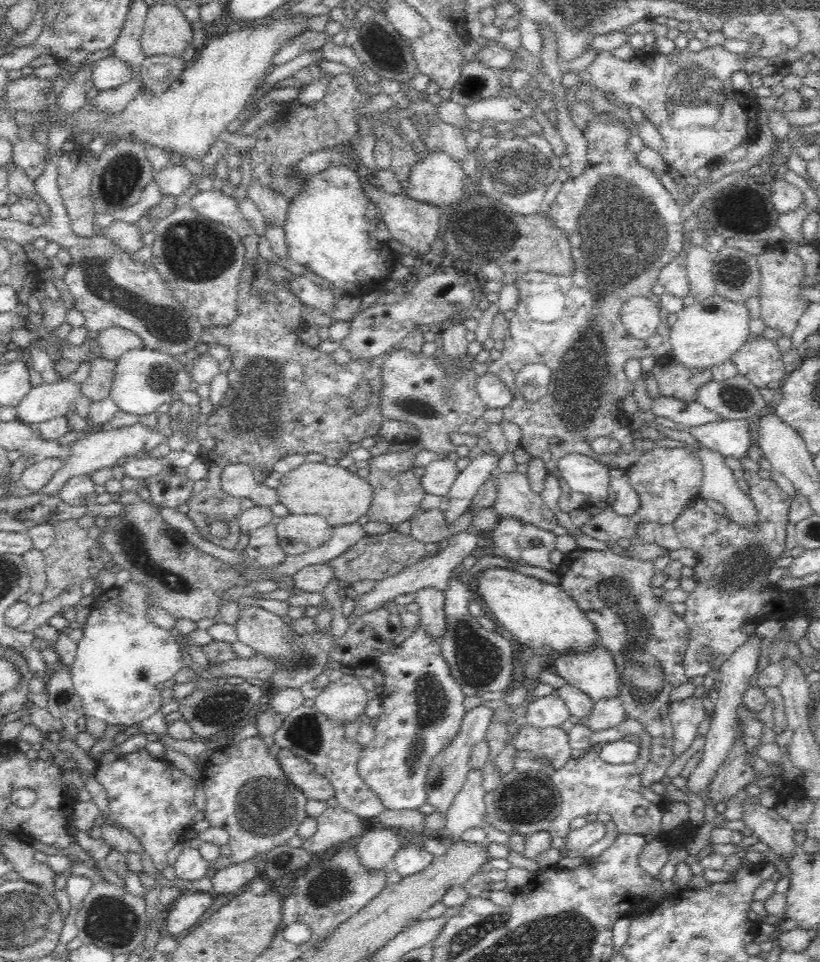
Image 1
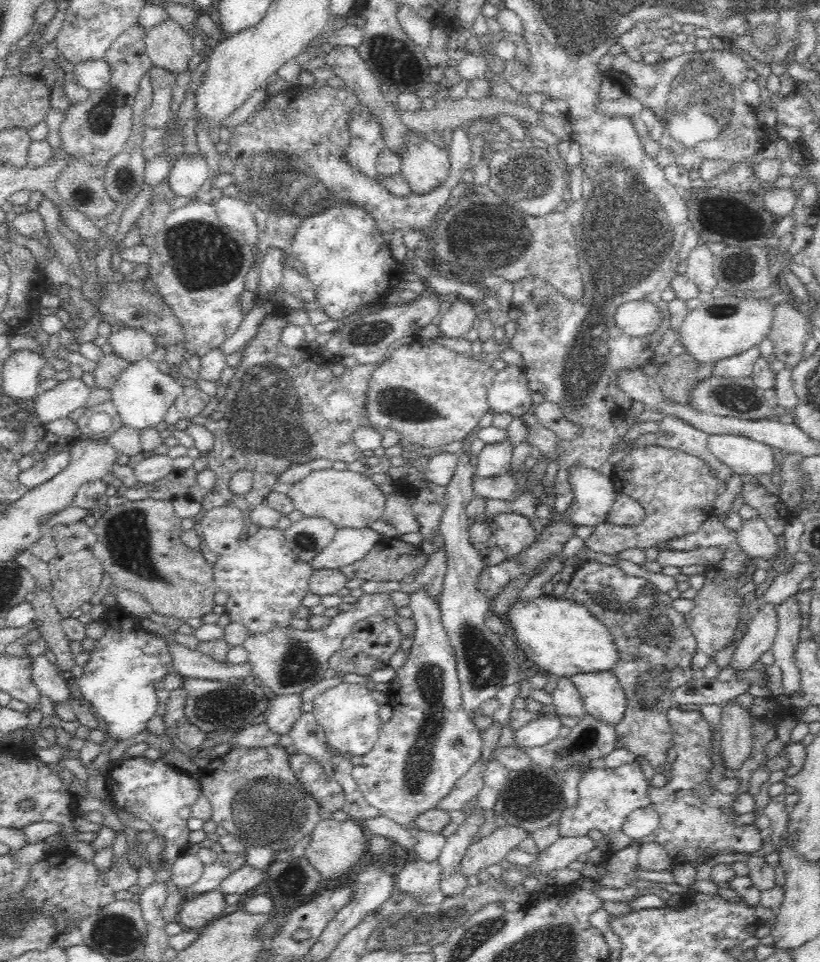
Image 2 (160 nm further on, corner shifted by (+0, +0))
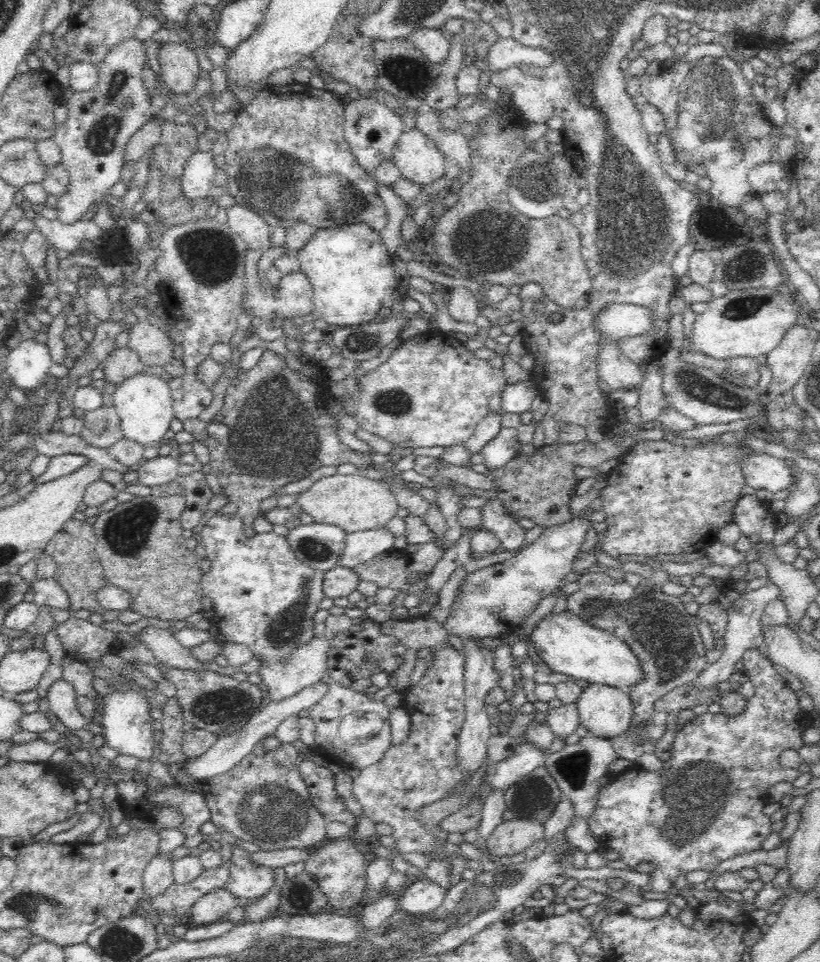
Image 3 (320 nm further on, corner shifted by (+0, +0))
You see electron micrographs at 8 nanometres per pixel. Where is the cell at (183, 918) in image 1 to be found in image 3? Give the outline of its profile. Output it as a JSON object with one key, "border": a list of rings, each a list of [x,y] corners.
{"border":[[[217,888],[201,896],[193,904],[190,925],[200,926],[216,923],[238,905],[238,899],[225,888]]]}

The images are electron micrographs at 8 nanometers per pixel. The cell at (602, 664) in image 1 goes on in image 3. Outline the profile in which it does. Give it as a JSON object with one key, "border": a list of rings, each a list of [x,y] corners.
{"border":[[[589,684],[575,703],[579,710],[579,725],[598,738],[610,740],[622,736],[634,723],[633,704],[626,690]]]}

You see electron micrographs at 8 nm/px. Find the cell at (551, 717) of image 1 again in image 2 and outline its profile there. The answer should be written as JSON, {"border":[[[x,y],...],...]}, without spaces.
{"border":[[[543,715],[531,723],[525,724],[520,730],[515,731],[514,746],[527,753],[531,748],[543,747],[558,738],[561,728],[559,715]]]}

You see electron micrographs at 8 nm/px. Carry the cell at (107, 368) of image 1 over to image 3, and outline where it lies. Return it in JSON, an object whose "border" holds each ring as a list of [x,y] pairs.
{"border":[[[129,347],[116,348],[104,362],[105,381],[120,385],[124,380],[144,372],[144,366],[138,353]]]}

